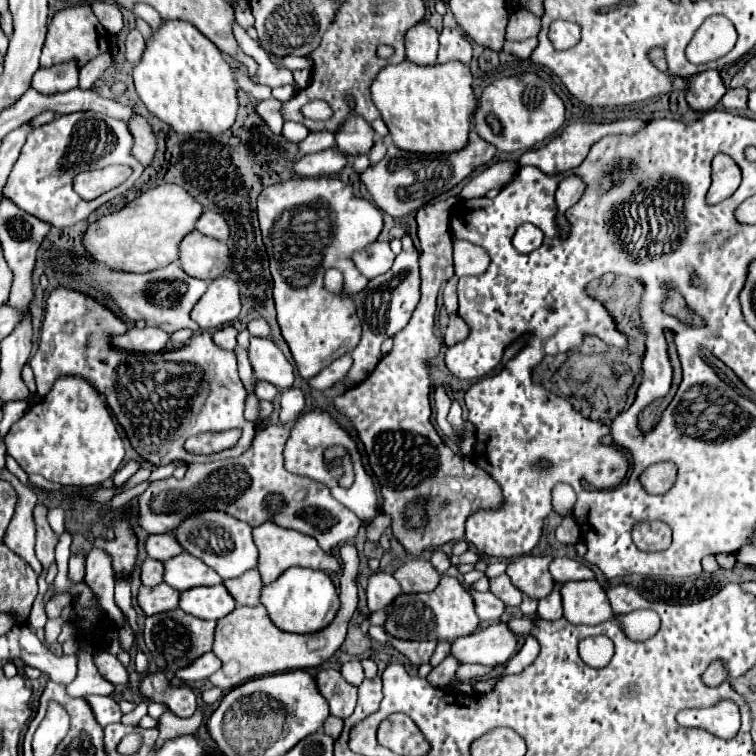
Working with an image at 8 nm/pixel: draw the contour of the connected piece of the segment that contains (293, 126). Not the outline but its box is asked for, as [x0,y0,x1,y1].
[282,121,308,143]

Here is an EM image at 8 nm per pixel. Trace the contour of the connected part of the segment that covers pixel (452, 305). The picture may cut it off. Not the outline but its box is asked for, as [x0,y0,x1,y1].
[443,275,458,315]

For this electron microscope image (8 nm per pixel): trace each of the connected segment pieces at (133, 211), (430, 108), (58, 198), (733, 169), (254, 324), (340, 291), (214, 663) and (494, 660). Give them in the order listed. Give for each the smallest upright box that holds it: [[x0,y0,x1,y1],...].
[[82,185,202,273],[370,59,476,153],[4,111,144,229],[706,153,740,205],[248,319,270,337],[324,269,344,297],[176,653,222,683],[452,623,516,665]]

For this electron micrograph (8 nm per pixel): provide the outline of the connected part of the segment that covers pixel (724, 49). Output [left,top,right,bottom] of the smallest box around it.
[685,15,738,65]

